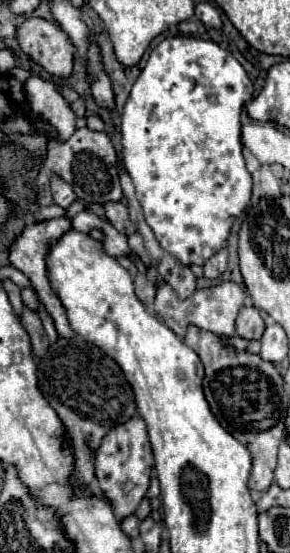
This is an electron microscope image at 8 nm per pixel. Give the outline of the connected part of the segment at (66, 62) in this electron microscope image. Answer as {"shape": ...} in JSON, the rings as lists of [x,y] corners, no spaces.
{"shape":[[[27,18],[17,32],[25,54],[41,64],[55,78],[69,78],[73,72],[75,48],[69,36],[55,24],[41,18]]]}

